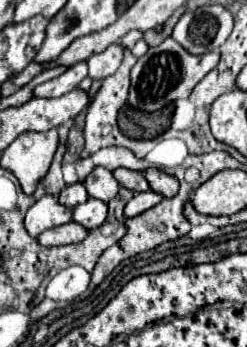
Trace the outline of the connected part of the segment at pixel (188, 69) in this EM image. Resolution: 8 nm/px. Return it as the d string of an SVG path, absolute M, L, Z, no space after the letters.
M168 38L160 46L148 48L148 52L142 58L138 58L134 68L130 70L132 84L130 84L128 104L142 112L156 112L178 98L188 98L194 86L218 64L218 60L220 60L220 54L216 52L192 56L176 40Z

